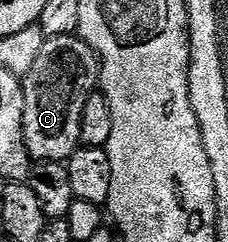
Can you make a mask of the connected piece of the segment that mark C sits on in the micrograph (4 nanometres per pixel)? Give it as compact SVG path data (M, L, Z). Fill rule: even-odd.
M78 35L49 37L33 70L22 77L25 90L25 146L32 161L63 164L81 147L81 114L101 84L98 56Z

